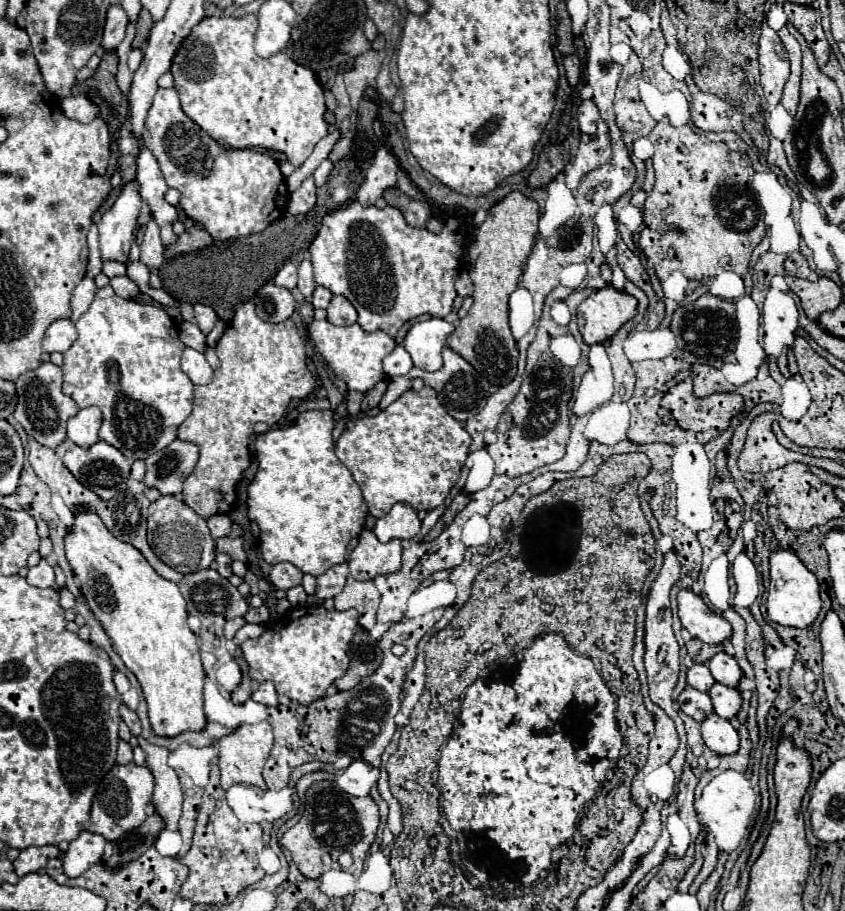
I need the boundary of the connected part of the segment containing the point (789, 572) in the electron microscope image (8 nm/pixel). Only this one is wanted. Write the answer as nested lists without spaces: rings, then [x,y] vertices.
[[[778,549],[770,555],[770,587],[768,587],[768,601],[766,601],[766,609],[768,609],[768,619],[772,623],[778,623],[778,625],[788,625],[788,627],[808,627],[816,617],[818,617],[818,611],[822,607],[822,601],[820,601],[820,593],[818,593],[820,585],[818,585],[818,579],[814,573],[810,573],[804,563],[790,551],[784,551],[784,549]]]

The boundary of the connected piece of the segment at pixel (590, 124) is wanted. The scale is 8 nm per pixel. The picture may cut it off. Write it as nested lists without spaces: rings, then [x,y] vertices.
[[[586,99],[580,103],[578,107],[578,123],[580,123],[580,131],[594,135],[596,133],[596,119],[600,117],[598,107],[592,99]]]

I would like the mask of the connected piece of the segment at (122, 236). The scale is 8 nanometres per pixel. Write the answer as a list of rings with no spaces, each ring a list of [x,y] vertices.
[[[134,181],[124,187],[114,207],[108,213],[104,213],[102,221],[98,223],[102,261],[128,261],[140,205],[142,197],[138,195],[138,183]]]

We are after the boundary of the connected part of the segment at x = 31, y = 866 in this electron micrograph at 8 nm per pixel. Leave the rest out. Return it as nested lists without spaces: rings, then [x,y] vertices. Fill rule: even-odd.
[[[44,845],[44,847],[26,847],[20,851],[20,857],[14,861],[14,869],[18,877],[24,877],[28,873],[40,871],[46,867],[48,859],[58,857],[60,849],[56,845]]]

